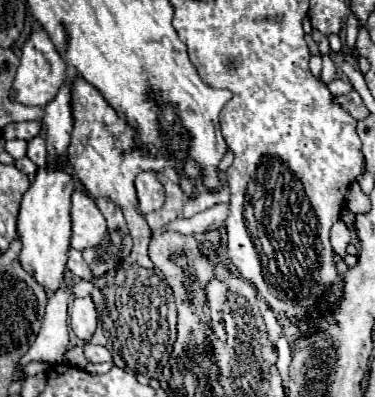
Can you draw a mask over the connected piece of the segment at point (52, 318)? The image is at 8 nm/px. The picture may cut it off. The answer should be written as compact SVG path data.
M60 286L54 292L48 292L48 304L42 328L32 342L30 350L18 360L18 368L26 366L28 362L40 360L50 364L60 364L64 352L68 350L68 322L66 322L66 304L68 304L70 290Z

